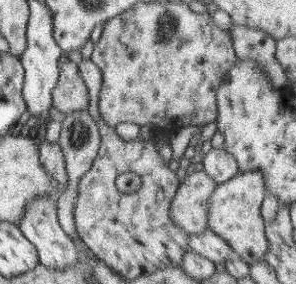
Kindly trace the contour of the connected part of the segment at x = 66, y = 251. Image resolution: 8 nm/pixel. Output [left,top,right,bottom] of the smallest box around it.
[19,195,81,268]

